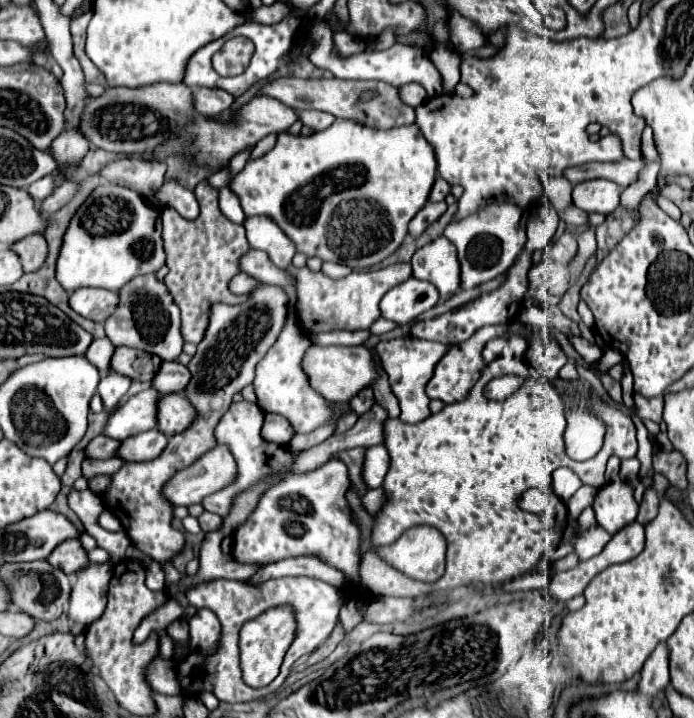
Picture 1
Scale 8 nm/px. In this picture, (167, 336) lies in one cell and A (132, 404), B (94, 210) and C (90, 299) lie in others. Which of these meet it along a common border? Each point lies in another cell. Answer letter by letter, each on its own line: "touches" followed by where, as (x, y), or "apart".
A: apart
B: touches (133, 279)
C: touches (115, 309)

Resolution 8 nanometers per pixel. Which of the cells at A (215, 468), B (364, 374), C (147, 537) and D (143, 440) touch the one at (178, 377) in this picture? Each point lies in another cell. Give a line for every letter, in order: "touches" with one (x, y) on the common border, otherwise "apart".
A: apart
B: apart
C: touches (189, 379)
D: apart

